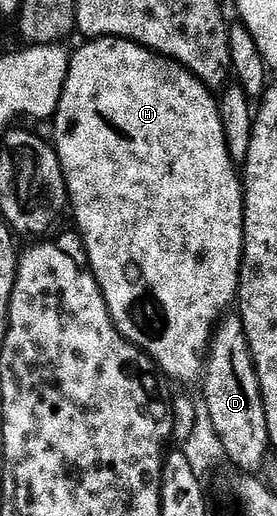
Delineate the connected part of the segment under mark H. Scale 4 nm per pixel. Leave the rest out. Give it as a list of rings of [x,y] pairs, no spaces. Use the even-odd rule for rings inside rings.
[[[99,36],[87,39],[86,44],[71,51],[66,65],[66,81],[62,83],[62,93],[58,99],[58,108],[54,111],[54,137],[52,143],[62,167],[62,177],[66,183],[69,211],[74,211],[74,224],[82,235],[81,247],[88,270],[98,283],[106,303],[115,330],[129,344],[142,349],[156,365],[163,377],[171,376],[174,380],[199,379],[204,368],[204,352],[212,336],[212,329],[219,319],[222,307],[235,299],[238,290],[239,256],[242,250],[243,220],[243,181],[239,169],[229,156],[224,130],[221,128],[220,114],[215,93],[182,65],[152,52],[135,40],[123,40],[121,36]]]

